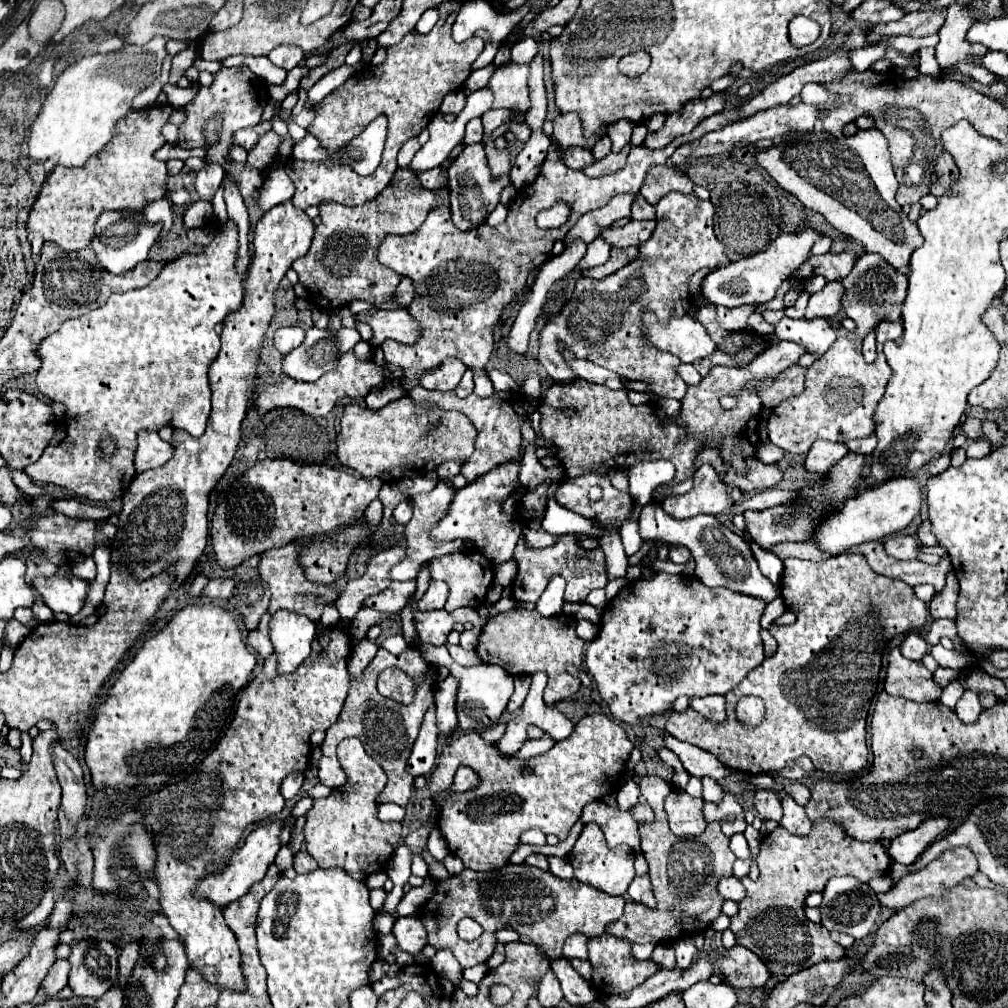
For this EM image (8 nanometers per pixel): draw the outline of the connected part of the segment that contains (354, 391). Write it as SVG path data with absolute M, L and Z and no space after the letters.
M350 350L350 352L342 354L342 358L338 360L338 366L332 372L320 376L312 384L298 382L292 378L282 378L280 382L266 386L264 392L258 396L258 406L260 406L260 414L266 414L268 410L278 408L278 406L290 406L290 408L298 408L310 416L326 416L334 408L336 400L340 400L344 396L350 396L350 398L366 396L372 386L382 386L382 384L384 384L384 370L376 362L358 360L354 356L354 350Z

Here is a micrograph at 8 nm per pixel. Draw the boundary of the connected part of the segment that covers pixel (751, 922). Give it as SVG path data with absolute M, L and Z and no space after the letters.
M816 820L808 836L794 836L778 826L761 840L760 878L756 882L742 878L748 896L738 902L740 912L732 916L730 924L736 934L736 944L750 948L780 982L822 960L840 960L844 948L832 942L830 932L824 926L814 924L804 916L806 896L810 892L822 892L832 876L854 876L860 882L870 882L874 876L884 876L888 866L890 856L880 842L858 842L832 820Z

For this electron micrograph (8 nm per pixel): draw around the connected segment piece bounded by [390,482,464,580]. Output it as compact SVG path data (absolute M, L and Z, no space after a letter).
M438 482L438 486L432 492L416 494L410 498L414 514L412 514L412 520L406 524L406 532L404 532L406 540L408 540L408 558L392 568L392 572L390 572L392 580L412 580L412 578L416 578L420 566L426 560L456 552L464 546L464 540L452 540L452 544L432 544L432 538L430 538L432 528L444 518L444 512L448 512L448 504L452 504L452 496L454 496L454 490L450 486L446 486L446 482Z

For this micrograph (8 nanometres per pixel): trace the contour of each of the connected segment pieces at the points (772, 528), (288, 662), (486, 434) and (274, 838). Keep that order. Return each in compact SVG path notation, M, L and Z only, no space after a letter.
M850 452L828 472L824 482L802 488L800 490L802 500L798 504L774 506L774 508L766 508L766 510L746 510L744 518L748 524L748 532L752 534L752 540L756 544L760 544L764 550L772 548L778 542L808 542L812 538L812 532L820 518L824 518L828 512L838 508L846 498L856 496L856 492L862 484L862 468L864 468L864 456Z
M278 610L270 620L270 640L274 646L278 674L290 674L310 654L316 626L304 614Z
M416 386L408 394L416 404L423 406L425 409L436 407L444 410L456 410L466 414L472 420L472 424L478 430L476 450L462 464L462 470L460 470L460 474L468 482L476 480L484 472L488 472L488 470L492 470L492 468L496 468L504 462L510 462L510 460L516 460L516 458L522 456L524 446L522 446L520 424L528 418L528 414L522 408L524 396L520 392L494 392L494 396L490 396L490 398L480 398L476 394L470 394L468 398L462 400L454 392L430 392L430 390L424 390L424 388Z
M282 822L280 824L270 824L270 826L262 826L256 828L244 842L244 846L240 850L236 850L230 860L226 862L226 868L222 868L220 872L212 872L212 876L206 876L198 886L194 896L196 898L208 898L212 904L226 908L230 902L238 900L242 894L246 894L250 890L252 884L260 882L268 870L268 866L274 862L276 852L280 850L280 830L282 830Z

